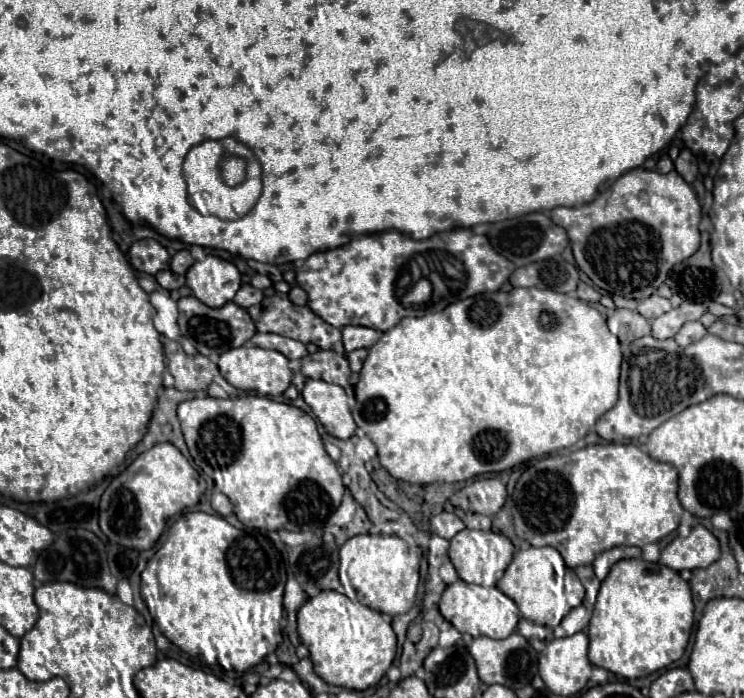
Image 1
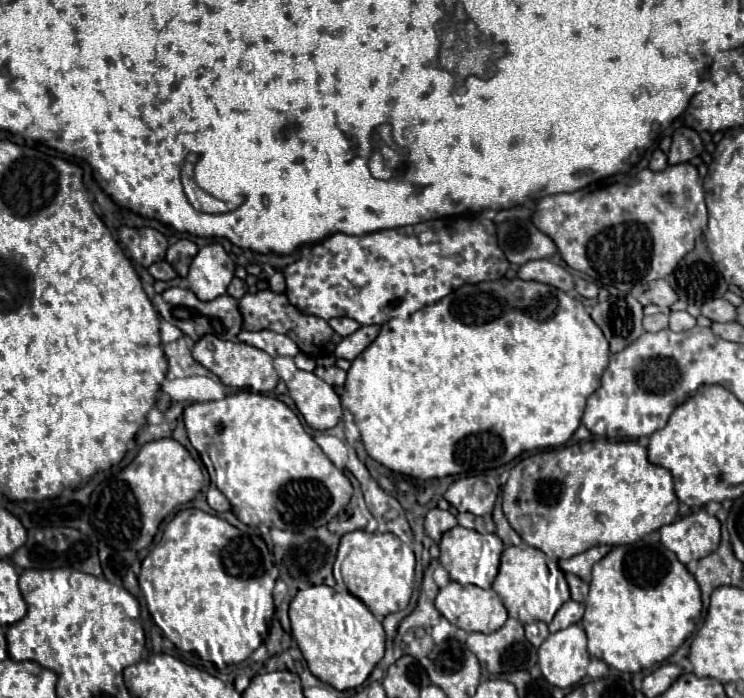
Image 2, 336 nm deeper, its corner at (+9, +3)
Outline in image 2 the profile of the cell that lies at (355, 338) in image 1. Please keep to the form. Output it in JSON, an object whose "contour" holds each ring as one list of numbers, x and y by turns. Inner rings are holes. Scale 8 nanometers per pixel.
{"contour":[[332,318,328,320,328,324,340,334,340,336,350,336,352,332,356,332,360,328,360,324,352,318]]}

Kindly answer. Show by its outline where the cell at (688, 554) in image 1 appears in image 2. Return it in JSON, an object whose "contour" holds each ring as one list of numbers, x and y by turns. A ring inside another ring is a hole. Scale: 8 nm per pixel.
{"contour":[[704,508,682,516,660,528,660,542,672,550,680,562,700,560,712,554,720,544,720,520]]}

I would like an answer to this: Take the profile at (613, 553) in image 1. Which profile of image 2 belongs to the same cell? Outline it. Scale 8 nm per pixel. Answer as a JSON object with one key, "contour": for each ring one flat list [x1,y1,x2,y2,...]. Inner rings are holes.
{"contour":[[599,545,582,552,582,554,576,554,568,560,560,560,560,568,564,572,570,572,570,574,576,574,578,578,582,578,584,582,590,582,590,572,592,572,592,566,601,560,612,547,607,545]]}

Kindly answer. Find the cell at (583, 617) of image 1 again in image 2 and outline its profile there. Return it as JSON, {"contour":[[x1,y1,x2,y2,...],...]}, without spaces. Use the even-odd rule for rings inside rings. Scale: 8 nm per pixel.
{"contour":[[568,600,560,610,558,610,558,616,554,616,554,620,548,624,550,632,558,632,562,628,568,628,572,624,578,624,584,616,584,604,580,602,574,602,574,600]]}

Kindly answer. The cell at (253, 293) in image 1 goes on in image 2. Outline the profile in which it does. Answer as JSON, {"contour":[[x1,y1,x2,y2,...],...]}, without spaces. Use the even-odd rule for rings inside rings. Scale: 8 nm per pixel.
{"contour":[[234,277,232,282,230,282,230,288,228,288,228,294,232,296,232,298,236,298,236,300,240,300,244,294,246,294,246,290,248,290,248,286,246,286,246,282,241,280,238,277]]}

